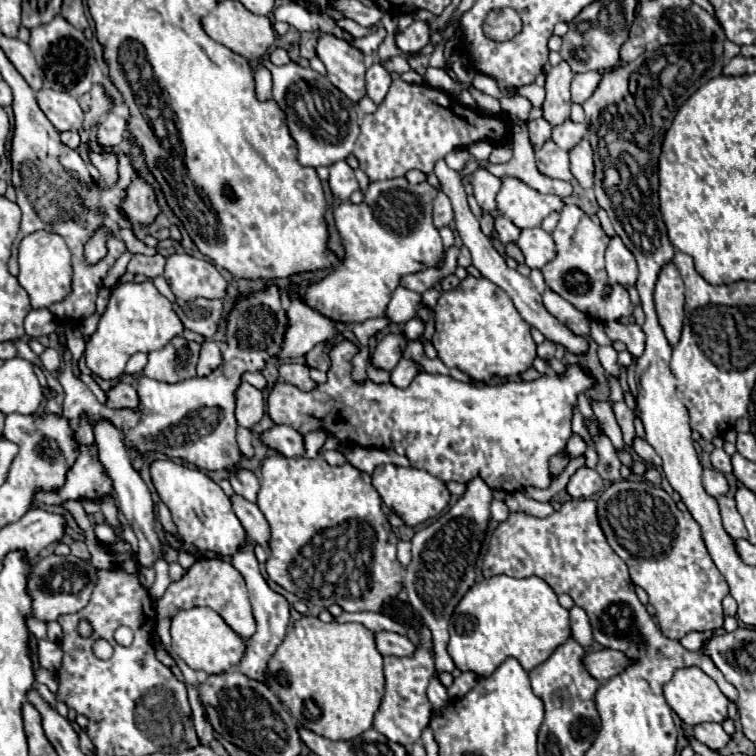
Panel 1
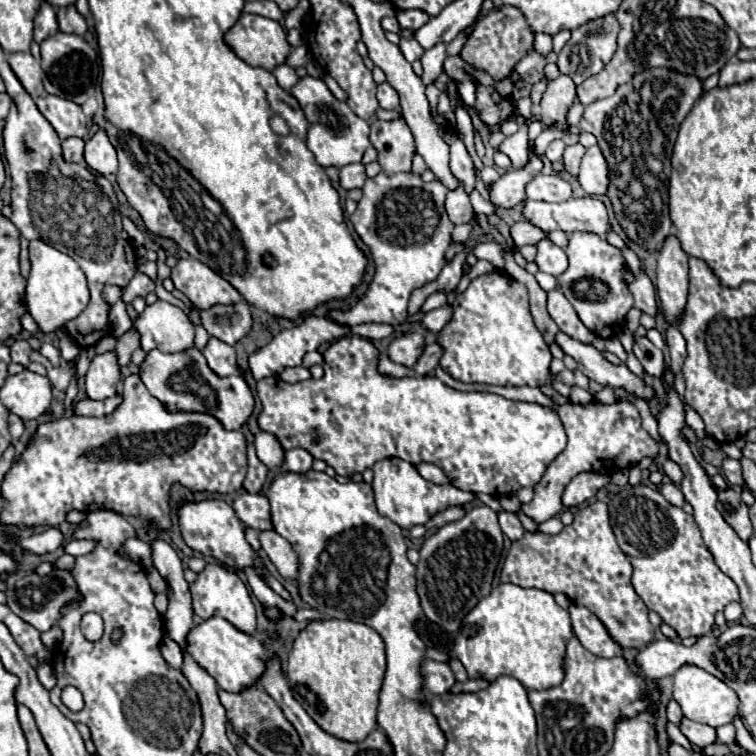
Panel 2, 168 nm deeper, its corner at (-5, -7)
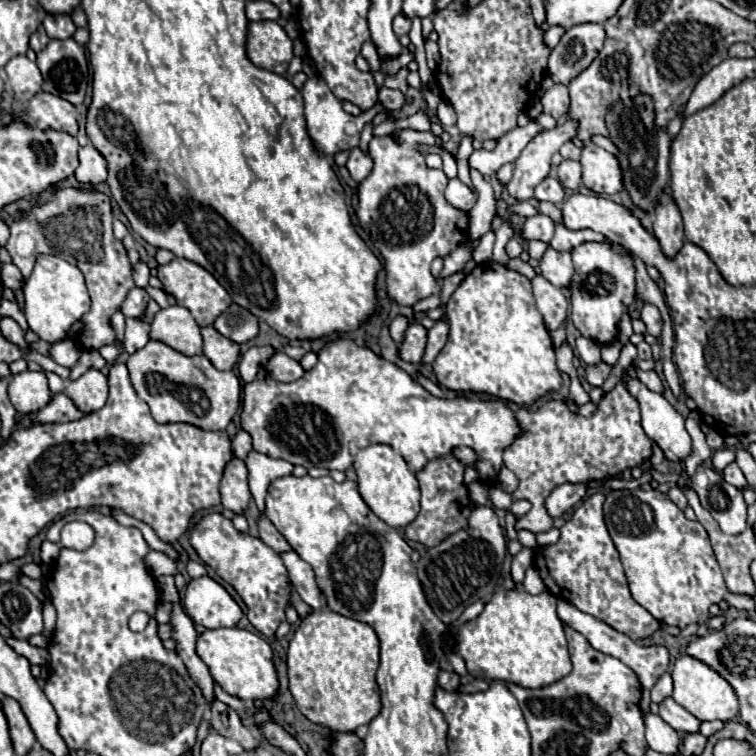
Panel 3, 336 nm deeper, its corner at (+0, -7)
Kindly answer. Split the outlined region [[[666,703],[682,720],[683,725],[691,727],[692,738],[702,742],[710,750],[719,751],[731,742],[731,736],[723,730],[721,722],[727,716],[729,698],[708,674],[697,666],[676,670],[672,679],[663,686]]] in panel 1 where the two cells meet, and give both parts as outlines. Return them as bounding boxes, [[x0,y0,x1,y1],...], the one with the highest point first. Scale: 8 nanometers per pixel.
[[663,666,729,728],[691,722,731,751]]

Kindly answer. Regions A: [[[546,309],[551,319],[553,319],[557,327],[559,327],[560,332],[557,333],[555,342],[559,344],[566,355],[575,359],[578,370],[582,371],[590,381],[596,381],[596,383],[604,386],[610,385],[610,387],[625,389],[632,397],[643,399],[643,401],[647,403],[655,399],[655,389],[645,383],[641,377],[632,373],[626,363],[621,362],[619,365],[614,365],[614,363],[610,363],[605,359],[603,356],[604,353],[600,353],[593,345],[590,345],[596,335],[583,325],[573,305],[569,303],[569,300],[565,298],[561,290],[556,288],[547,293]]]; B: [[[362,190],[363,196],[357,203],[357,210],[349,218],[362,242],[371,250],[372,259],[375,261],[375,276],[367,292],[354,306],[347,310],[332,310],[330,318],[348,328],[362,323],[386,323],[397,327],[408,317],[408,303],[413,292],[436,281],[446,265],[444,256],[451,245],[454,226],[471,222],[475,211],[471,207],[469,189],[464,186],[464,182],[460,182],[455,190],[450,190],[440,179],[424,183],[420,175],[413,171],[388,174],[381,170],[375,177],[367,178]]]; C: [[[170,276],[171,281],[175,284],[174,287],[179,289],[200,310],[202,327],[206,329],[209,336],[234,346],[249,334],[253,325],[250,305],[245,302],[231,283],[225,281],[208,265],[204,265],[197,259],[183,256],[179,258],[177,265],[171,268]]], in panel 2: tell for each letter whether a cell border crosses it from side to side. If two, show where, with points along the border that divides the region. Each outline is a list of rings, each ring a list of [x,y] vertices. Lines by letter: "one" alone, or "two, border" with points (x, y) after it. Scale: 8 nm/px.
A: two, border (560, 332), (569, 334), (573, 338), (589, 344)
B: two, border (449, 189), (443, 204), (448, 218), (454, 225)
C: two, border (244, 300), (234, 304), (214, 304), (200, 310)

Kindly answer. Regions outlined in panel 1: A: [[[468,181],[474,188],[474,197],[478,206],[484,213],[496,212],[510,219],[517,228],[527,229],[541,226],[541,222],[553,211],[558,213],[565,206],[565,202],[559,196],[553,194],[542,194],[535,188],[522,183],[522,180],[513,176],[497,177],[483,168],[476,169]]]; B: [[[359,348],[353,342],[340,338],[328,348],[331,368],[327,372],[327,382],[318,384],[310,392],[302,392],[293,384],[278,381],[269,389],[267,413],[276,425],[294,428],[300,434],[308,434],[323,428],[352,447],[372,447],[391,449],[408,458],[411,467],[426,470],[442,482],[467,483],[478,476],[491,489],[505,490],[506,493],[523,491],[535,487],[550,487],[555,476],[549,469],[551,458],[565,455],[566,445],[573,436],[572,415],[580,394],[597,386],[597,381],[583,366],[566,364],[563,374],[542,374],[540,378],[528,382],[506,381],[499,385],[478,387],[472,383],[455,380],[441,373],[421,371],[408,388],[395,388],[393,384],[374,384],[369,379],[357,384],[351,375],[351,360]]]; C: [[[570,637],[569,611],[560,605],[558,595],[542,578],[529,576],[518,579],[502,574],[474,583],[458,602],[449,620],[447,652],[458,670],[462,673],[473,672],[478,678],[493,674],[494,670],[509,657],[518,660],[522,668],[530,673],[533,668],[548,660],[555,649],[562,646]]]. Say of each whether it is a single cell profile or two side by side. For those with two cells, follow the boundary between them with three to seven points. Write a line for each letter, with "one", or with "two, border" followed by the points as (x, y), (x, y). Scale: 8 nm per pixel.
A: two, border (500, 178), (499, 189), (495, 196), (497, 208)
B: one
C: one

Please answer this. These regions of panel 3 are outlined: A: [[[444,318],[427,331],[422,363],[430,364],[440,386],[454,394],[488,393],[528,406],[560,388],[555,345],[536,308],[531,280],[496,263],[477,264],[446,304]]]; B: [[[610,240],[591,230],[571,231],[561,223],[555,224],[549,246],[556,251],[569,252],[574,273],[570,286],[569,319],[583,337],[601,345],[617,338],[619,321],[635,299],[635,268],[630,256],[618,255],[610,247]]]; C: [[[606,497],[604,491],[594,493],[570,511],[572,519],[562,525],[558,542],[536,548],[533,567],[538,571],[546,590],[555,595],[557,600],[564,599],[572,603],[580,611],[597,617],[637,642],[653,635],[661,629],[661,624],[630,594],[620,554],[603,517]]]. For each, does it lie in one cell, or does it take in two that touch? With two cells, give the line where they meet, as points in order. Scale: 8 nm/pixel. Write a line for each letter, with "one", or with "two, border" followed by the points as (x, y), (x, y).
A: two, border (444, 317), (448, 326), (447, 337), (443, 347), (430, 364)
B: two, border (607, 240), (603, 242), (581, 242), (570, 252)
C: one

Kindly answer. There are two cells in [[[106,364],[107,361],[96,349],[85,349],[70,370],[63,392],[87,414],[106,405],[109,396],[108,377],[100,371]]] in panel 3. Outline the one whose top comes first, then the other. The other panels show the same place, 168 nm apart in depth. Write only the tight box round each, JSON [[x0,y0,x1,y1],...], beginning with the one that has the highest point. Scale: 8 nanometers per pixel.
[[69,349,107,380],[63,368,109,413]]

